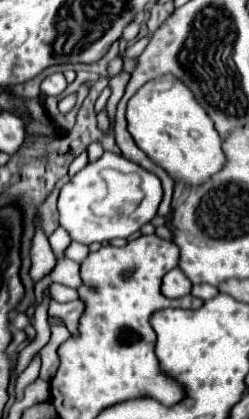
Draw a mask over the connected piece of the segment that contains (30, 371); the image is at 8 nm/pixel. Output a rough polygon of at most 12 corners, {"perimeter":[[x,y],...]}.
{"perimeter":[[37,353],[16,381],[17,401],[38,378],[41,359]]}

